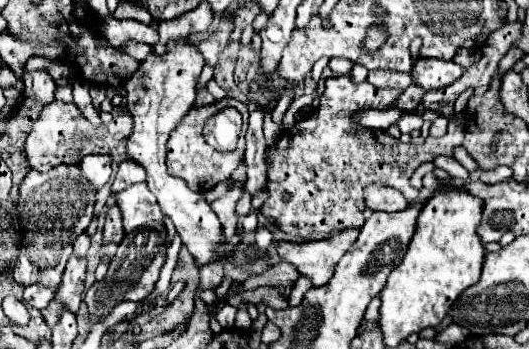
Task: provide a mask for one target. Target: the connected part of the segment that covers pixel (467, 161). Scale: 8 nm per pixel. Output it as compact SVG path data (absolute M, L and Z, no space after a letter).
M458 147L458 149L456 149L456 153L454 153L454 157L456 157L456 159L458 159L458 161L460 161L460 163L470 171L470 173L480 171L480 165L478 165L470 155L468 155L468 151L466 151L464 147Z

